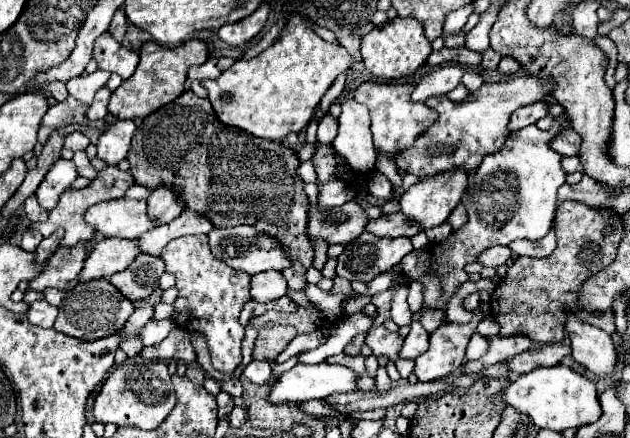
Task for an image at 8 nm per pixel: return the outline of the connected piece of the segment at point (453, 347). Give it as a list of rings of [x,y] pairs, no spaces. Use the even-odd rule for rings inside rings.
[[[481,302],[469,323],[445,323],[437,331],[433,331],[429,349],[417,357],[415,375],[419,377],[419,381],[435,381],[457,371],[465,363],[465,349],[471,333],[476,331],[483,314],[489,312],[489,303]]]

